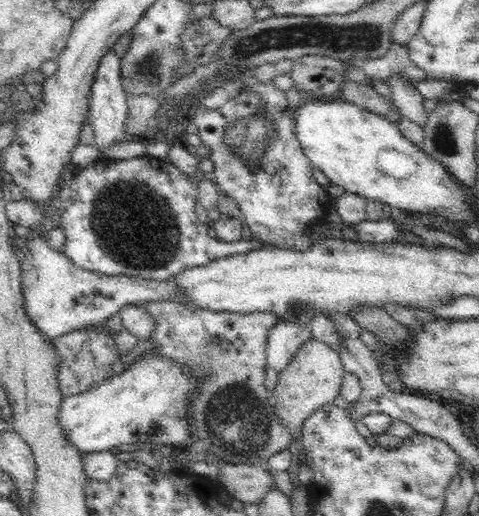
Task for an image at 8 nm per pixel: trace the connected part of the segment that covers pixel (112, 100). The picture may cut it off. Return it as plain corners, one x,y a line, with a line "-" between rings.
113,47
105,51
105,54
99,59
90,89
88,116
95,135
94,144
97,148
108,147
112,142
131,139
123,131
123,123
128,115
127,96
120,81
120,58

